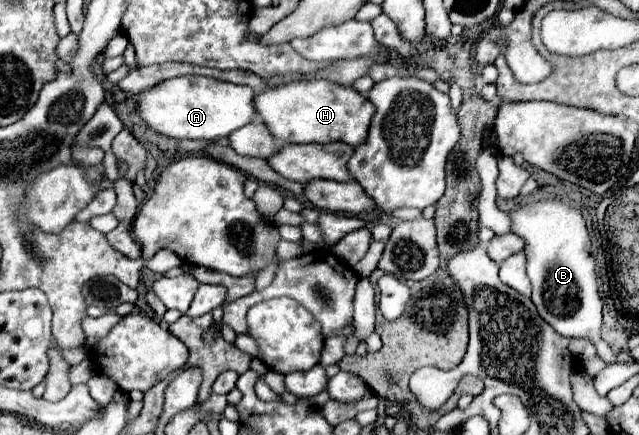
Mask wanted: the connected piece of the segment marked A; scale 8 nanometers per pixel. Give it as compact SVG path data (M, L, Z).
M178 76L178 78L170 78L166 82L160 82L158 86L152 86L150 90L144 90L142 94L136 94L136 112L138 116L158 134L168 136L168 138L176 138L176 140L218 140L228 136L230 132L246 126L248 122L252 122L254 116L254 100L256 92L248 86L238 86L238 84L230 84L230 82L220 82L214 78L206 78L206 76Z

